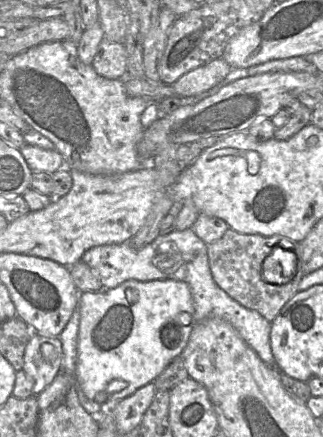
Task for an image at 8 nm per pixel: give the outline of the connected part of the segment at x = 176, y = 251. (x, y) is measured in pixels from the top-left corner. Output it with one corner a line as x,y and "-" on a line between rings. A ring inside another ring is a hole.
192,228
159,235
141,249
131,248
128,242
95,246
83,254
81,261
98,272
103,289
116,288
127,280
172,279
187,283
193,298
194,325
209,318
219,318
229,322
264,363
277,368
280,379
281,377
289,379
289,376
276,366
270,343
271,323
258,312
240,305
215,283
208,260
207,244

